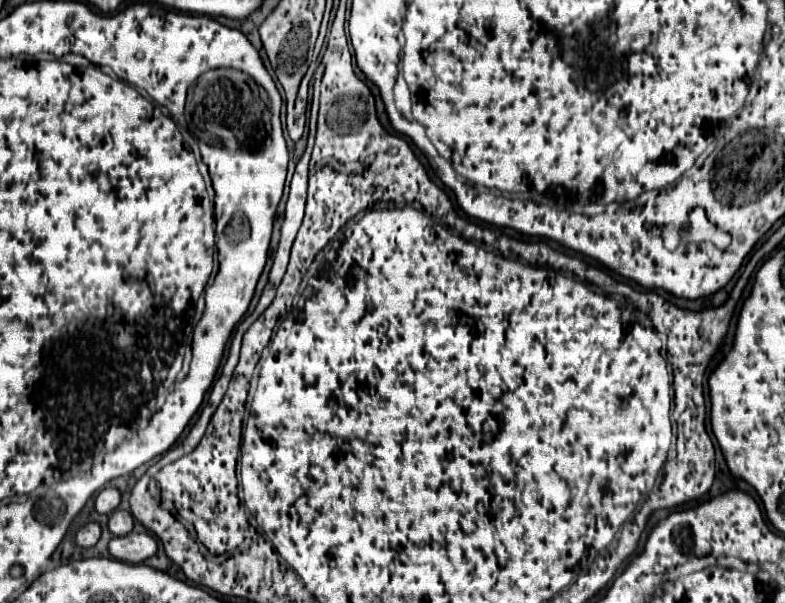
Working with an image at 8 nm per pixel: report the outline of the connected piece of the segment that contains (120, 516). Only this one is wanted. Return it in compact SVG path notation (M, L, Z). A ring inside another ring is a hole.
M116 509L116 511L110 515L108 529L110 529L110 533L114 533L114 535L128 535L128 533L134 529L134 517L132 517L132 513L130 513L130 511Z

